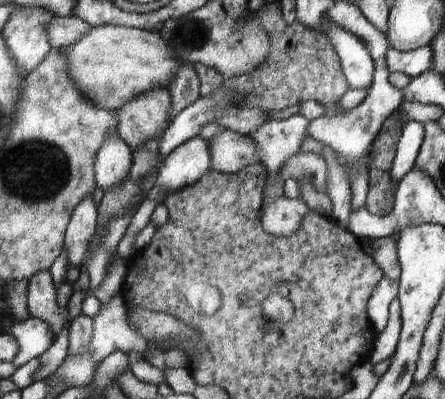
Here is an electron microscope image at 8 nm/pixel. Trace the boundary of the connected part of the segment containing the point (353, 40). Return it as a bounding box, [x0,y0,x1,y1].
[323,21,374,89]

